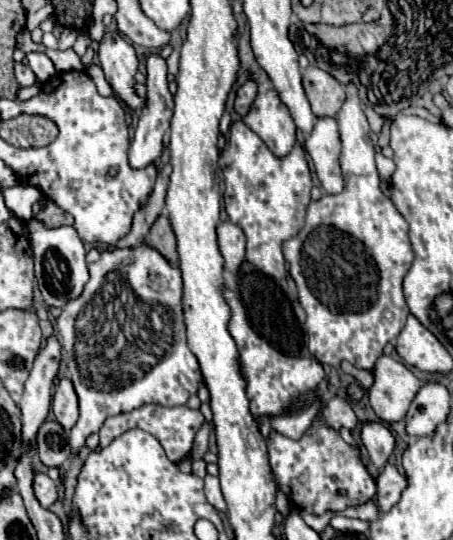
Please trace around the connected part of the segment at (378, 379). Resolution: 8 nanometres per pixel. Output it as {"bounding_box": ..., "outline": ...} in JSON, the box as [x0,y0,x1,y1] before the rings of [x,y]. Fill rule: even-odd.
{"bounding_box":[369,356,421,422],"outline":[[[381,356],[373,368],[375,382],[369,392],[369,402],[375,414],[385,422],[399,422],[405,418],[413,396],[421,388],[421,380],[401,362]]]}

